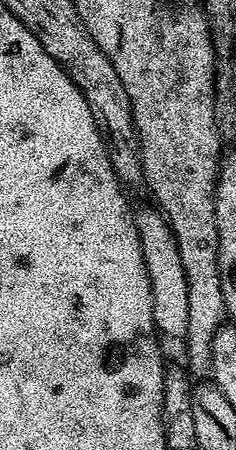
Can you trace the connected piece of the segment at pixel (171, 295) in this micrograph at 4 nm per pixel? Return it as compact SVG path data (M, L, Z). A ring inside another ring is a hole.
M155 208L152 209L144 209L141 213L139 210L136 229L140 232L146 271L150 275L150 291L154 299L154 323L165 338L173 337L174 340L183 342L186 338L186 326L190 323L190 291L186 271L182 269L176 237L164 214Z

